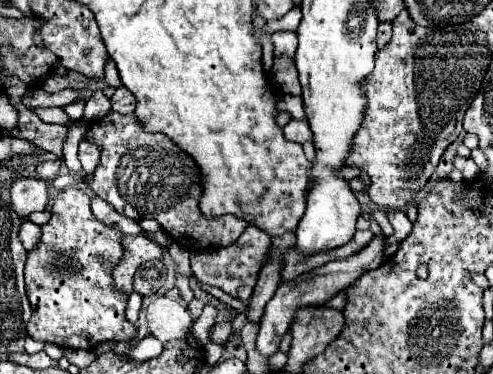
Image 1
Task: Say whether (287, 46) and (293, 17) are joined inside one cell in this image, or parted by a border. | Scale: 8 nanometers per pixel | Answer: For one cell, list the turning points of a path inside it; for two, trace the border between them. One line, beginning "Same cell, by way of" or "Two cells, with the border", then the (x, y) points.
Two cells, with the border (270, 35), (272, 33), (282, 31), (296, 32)

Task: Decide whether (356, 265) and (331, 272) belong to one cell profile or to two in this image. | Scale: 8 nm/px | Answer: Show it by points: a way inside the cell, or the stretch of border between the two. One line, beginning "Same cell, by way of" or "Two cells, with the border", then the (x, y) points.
Same cell, by way of (342, 265)

